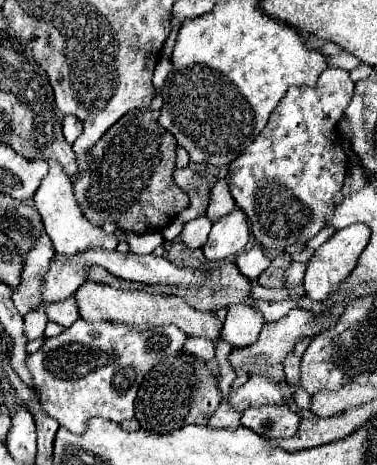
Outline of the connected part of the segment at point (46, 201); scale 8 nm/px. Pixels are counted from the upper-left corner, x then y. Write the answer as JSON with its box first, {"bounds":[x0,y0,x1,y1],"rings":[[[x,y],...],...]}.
{"bounds":[35,162,117,256],"rings":[[[49,162],[49,174],[43,178],[41,188],[35,192],[35,206],[43,218],[45,230],[49,234],[49,238],[53,240],[55,252],[57,254],[65,254],[65,256],[73,256],[73,254],[81,254],[85,250],[93,250],[93,248],[105,248],[105,250],[115,250],[117,242],[111,234],[105,234],[101,228],[93,226],[79,210],[75,196],[73,196],[73,188],[71,188],[71,180],[69,176],[61,170],[61,164],[57,162]]]}

